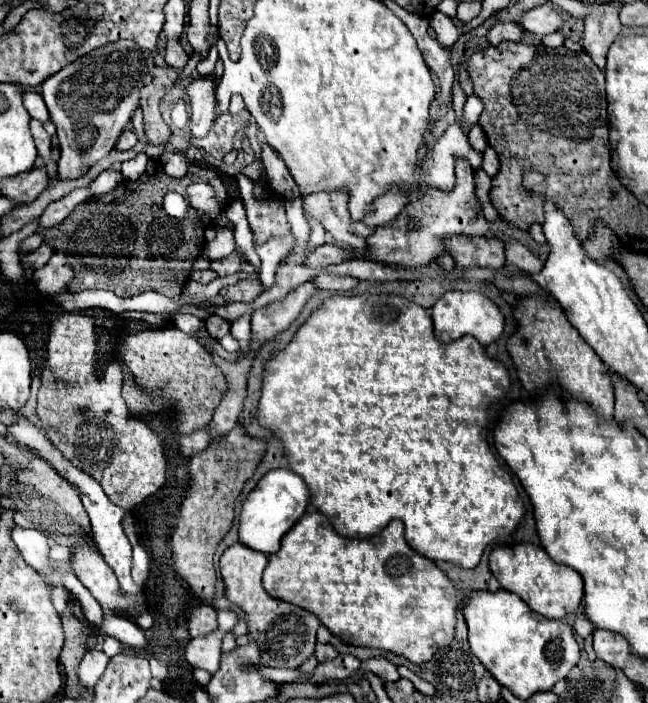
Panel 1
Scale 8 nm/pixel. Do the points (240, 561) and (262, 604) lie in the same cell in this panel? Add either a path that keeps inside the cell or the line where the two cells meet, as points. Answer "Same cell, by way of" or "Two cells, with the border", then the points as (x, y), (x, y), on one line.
Same cell, by way of (248, 582)

